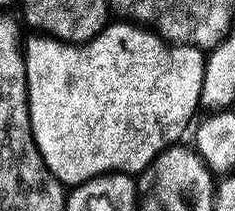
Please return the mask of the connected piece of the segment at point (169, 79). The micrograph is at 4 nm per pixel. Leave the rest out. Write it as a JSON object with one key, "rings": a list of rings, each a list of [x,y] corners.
{"rings":[[[115,23],[108,24],[107,28],[103,29],[96,35],[93,40],[86,41],[83,45],[68,45],[65,41],[57,41],[53,37],[45,37],[42,35],[31,35],[31,38],[26,38],[25,41],[25,56],[27,59],[27,102],[29,103],[29,115],[31,116],[31,130],[33,131],[33,139],[37,143],[37,147],[41,151],[43,161],[49,167],[49,171],[56,177],[58,181],[63,182],[64,186],[74,187],[87,181],[91,177],[100,177],[102,173],[130,173],[138,175],[143,172],[145,167],[149,167],[149,163],[153,163],[153,159],[163,149],[168,149],[170,145],[176,144],[180,140],[179,137],[187,129],[187,124],[195,117],[195,112],[200,112],[201,106],[199,100],[201,99],[201,83],[205,79],[207,58],[204,50],[195,49],[191,45],[173,45],[163,40],[161,37],[156,37],[154,33],[134,27],[129,23],[119,23],[123,25],[115,25]]]}

